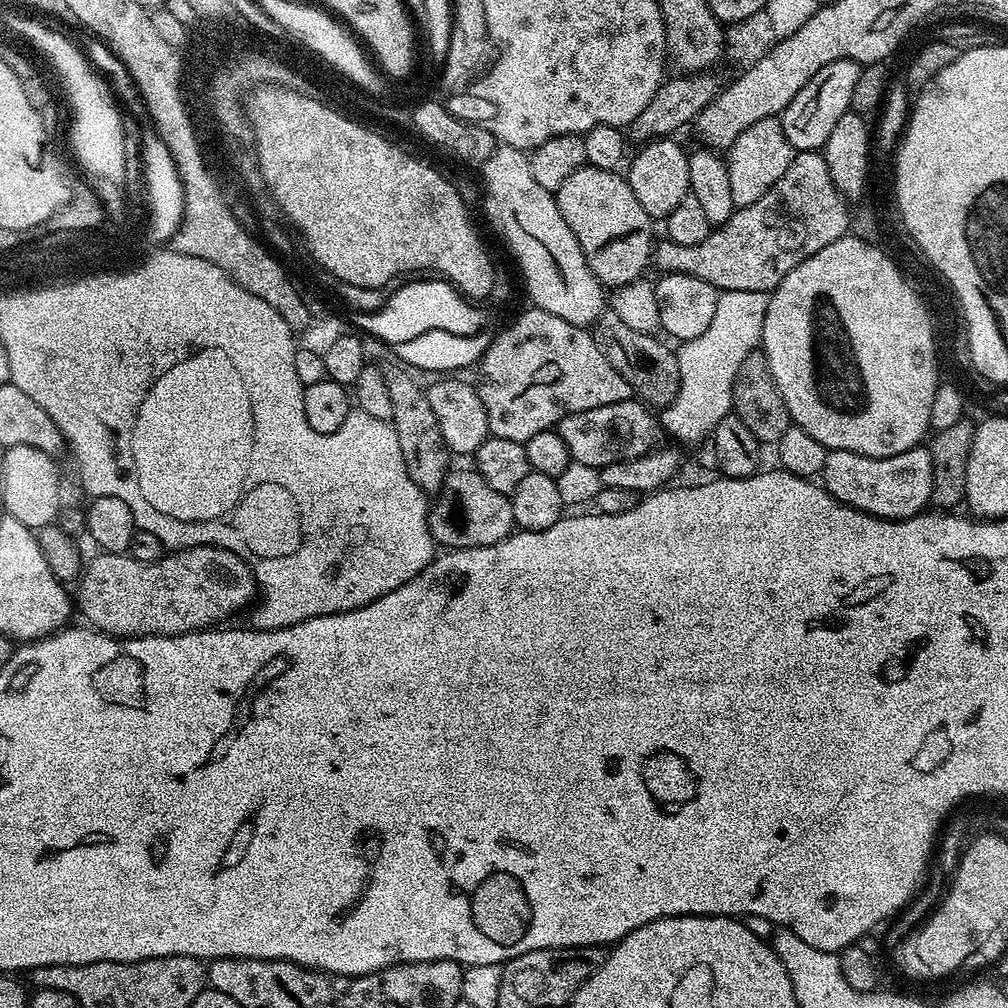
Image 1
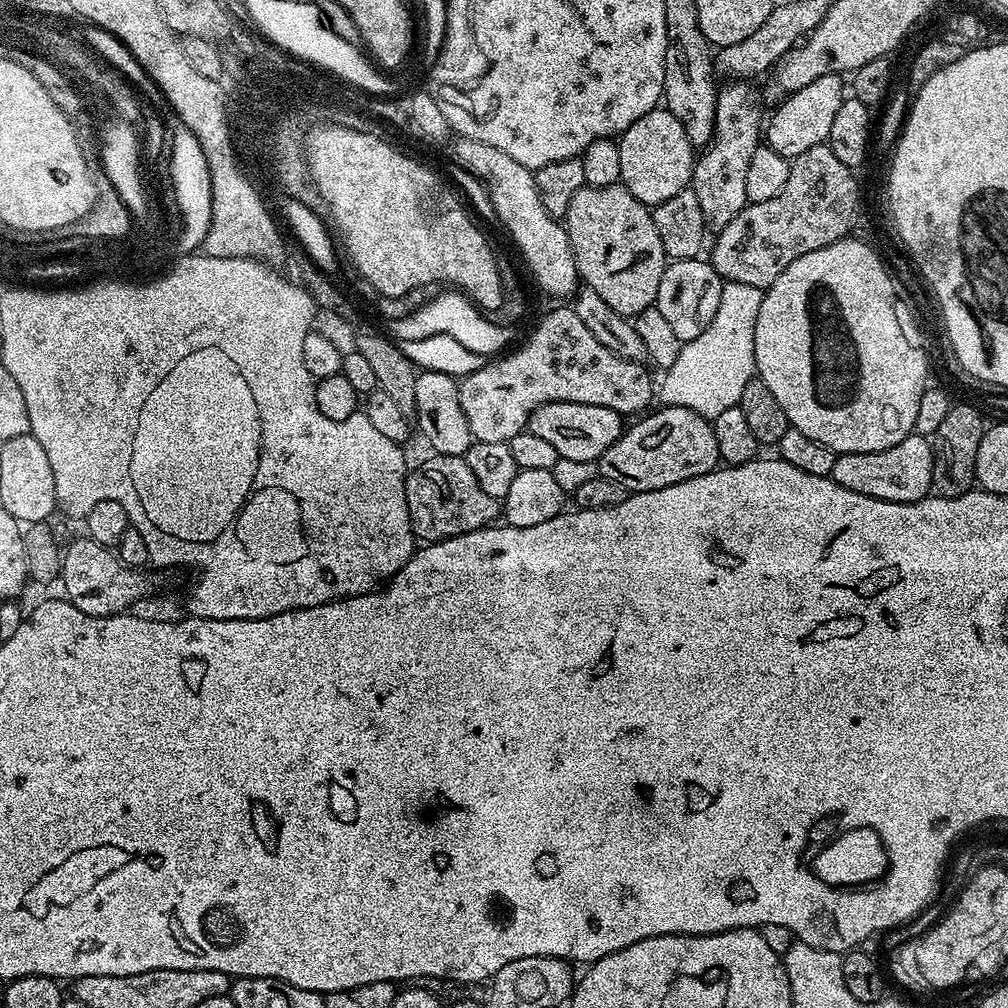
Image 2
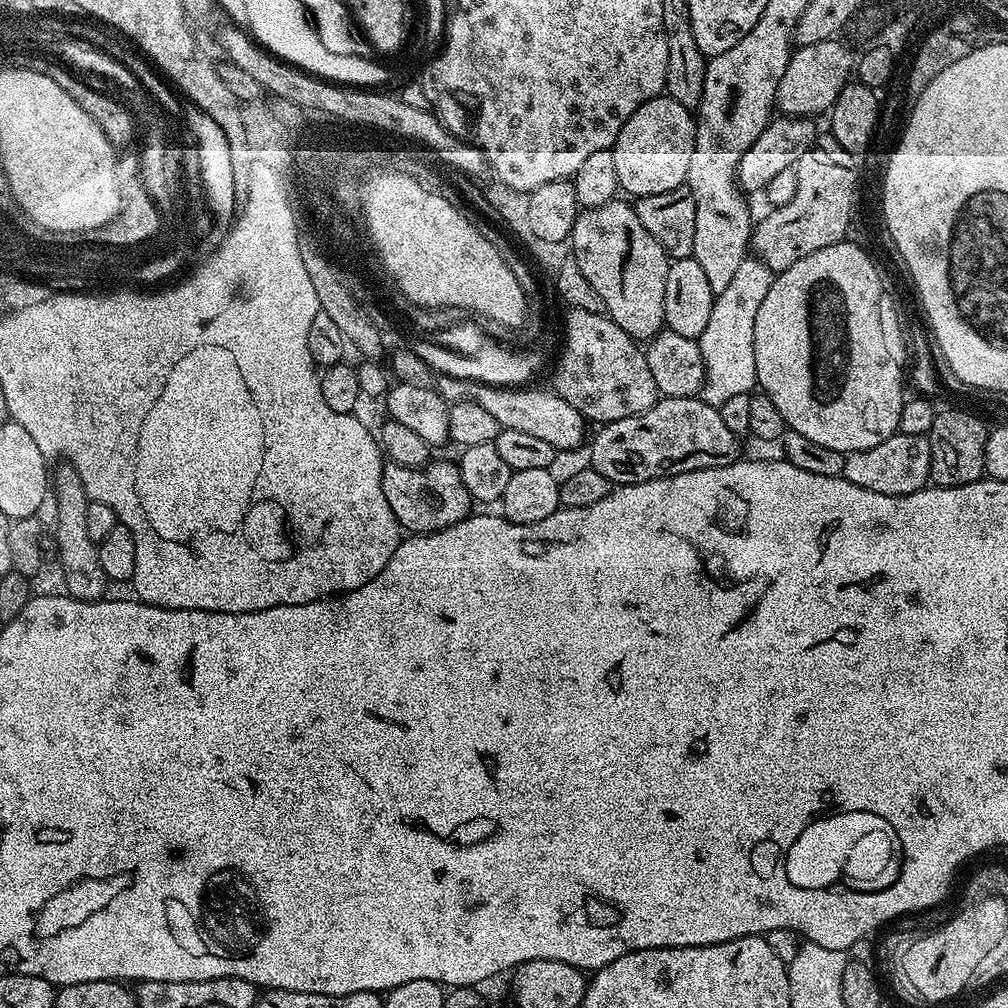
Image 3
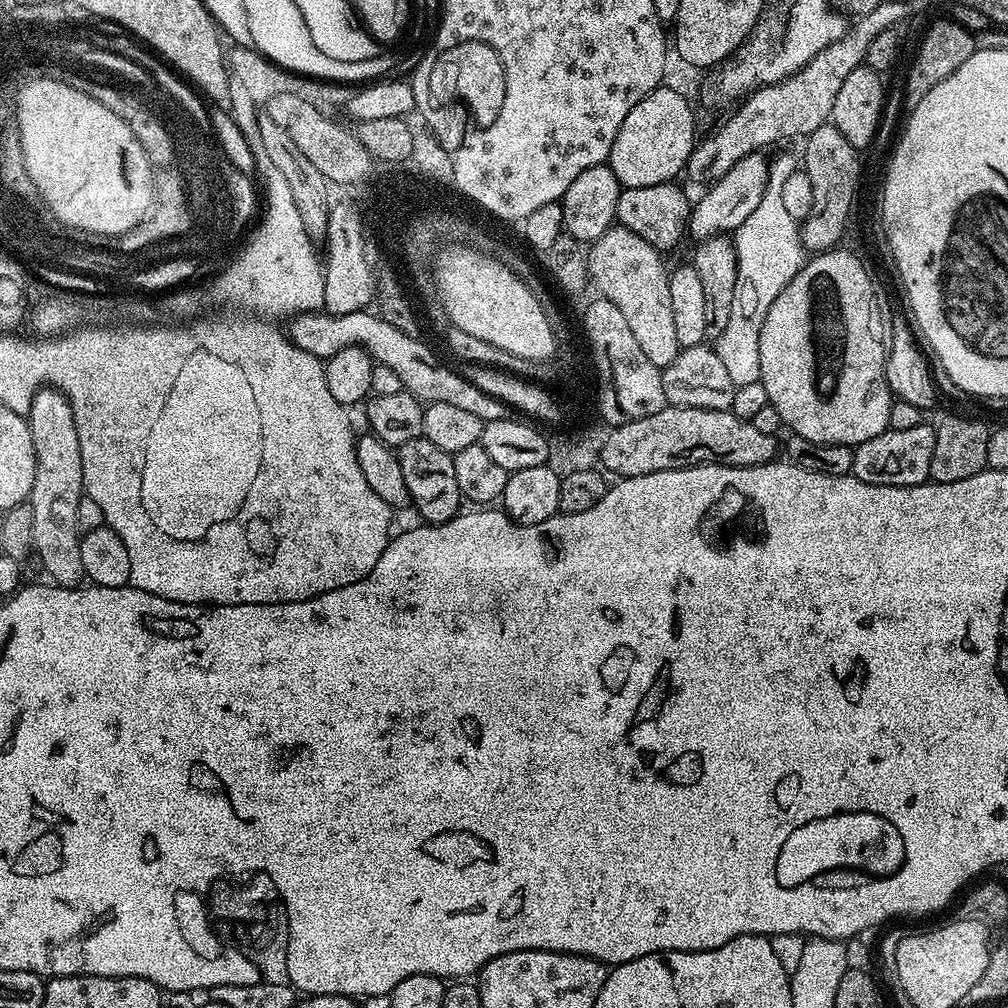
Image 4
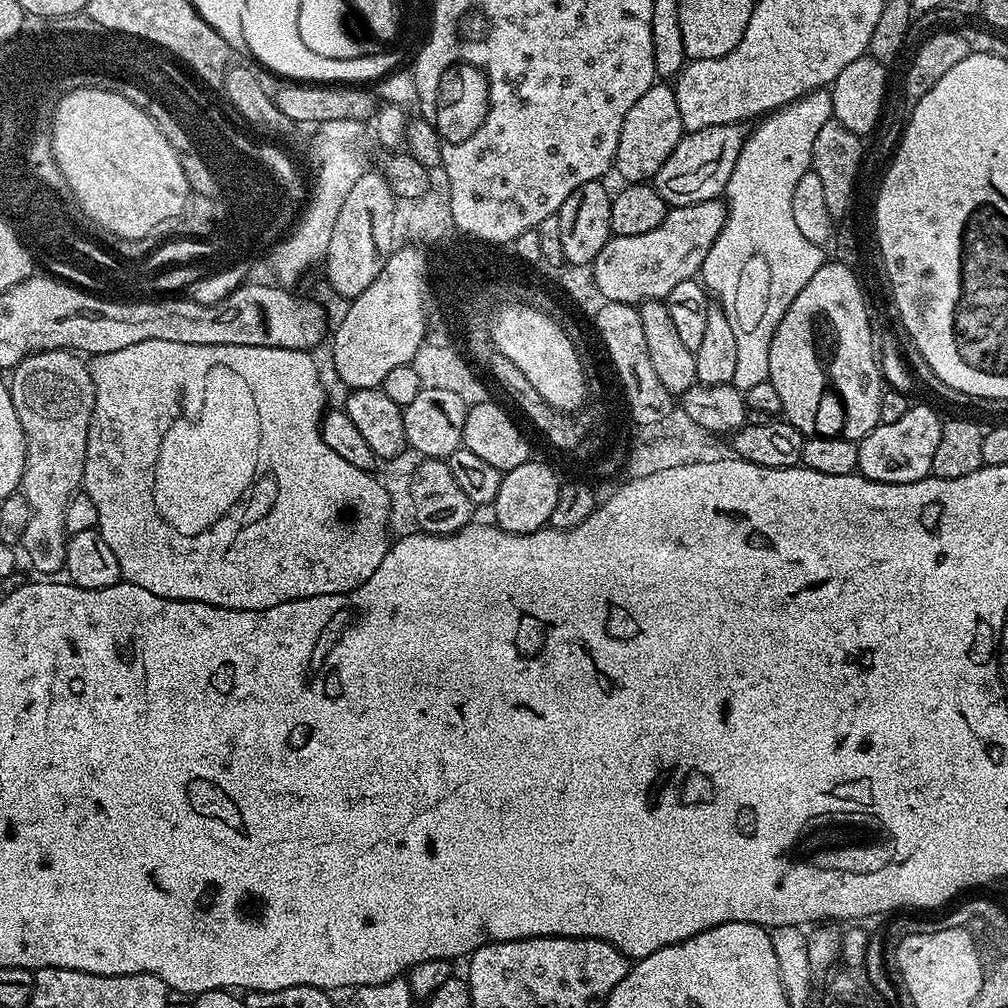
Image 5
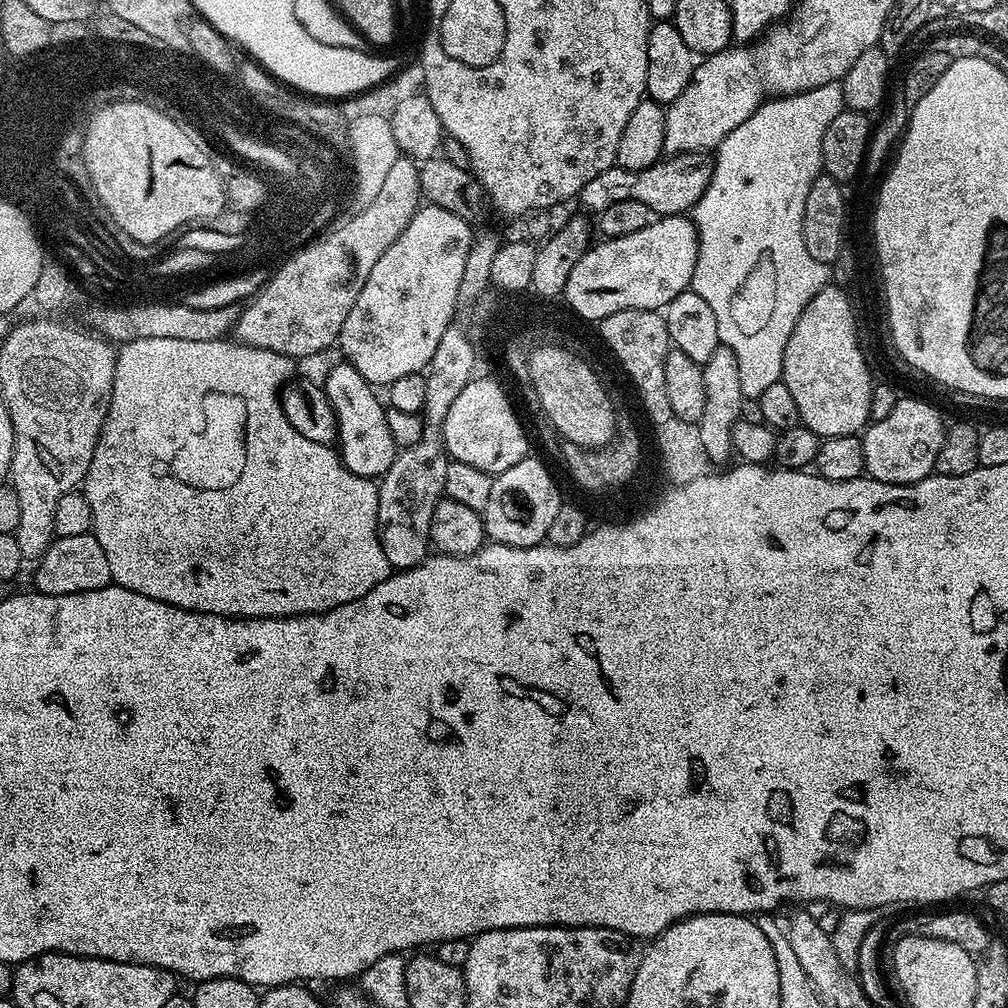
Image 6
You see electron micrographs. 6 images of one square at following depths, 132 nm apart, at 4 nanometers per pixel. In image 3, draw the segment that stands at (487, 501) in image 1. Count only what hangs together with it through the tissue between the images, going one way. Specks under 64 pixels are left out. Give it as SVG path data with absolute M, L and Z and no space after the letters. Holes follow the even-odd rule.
M435 460L422 468L407 468L391 462L384 465L382 494L386 494L386 502L390 502L390 510L394 510L394 518L398 518L405 533L437 532L473 515L474 501L462 482L459 467L453 461L451 464L448 460Z

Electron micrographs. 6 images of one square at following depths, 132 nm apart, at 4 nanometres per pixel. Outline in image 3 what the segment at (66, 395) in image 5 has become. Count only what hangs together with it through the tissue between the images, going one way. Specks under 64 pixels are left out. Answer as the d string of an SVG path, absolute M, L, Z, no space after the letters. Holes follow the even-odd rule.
M64 462L54 472L54 500L56 496L56 548L60 551L60 568L64 571L67 595L75 600L99 600L105 595L106 577L96 557L97 545L86 534L86 510L89 498L84 493L82 478L71 464Z

